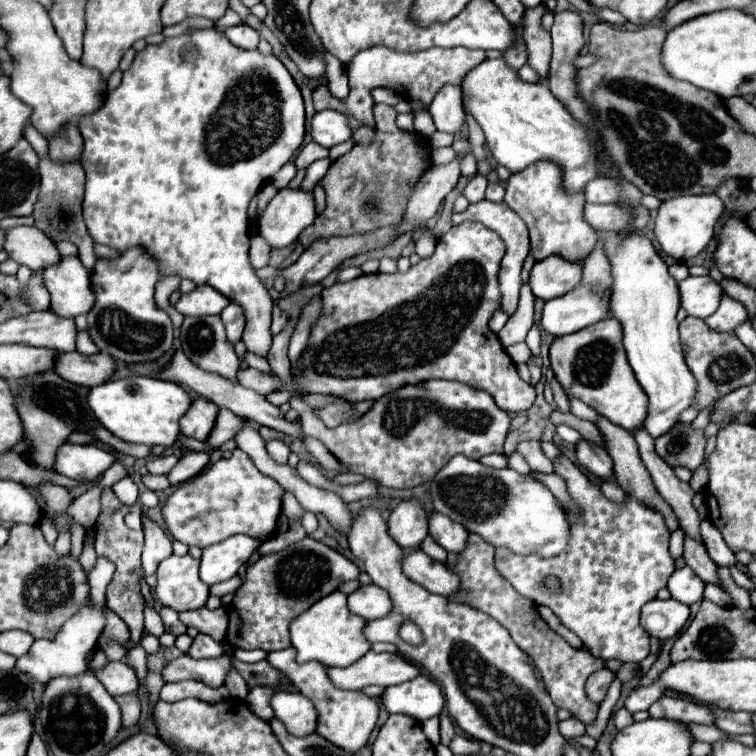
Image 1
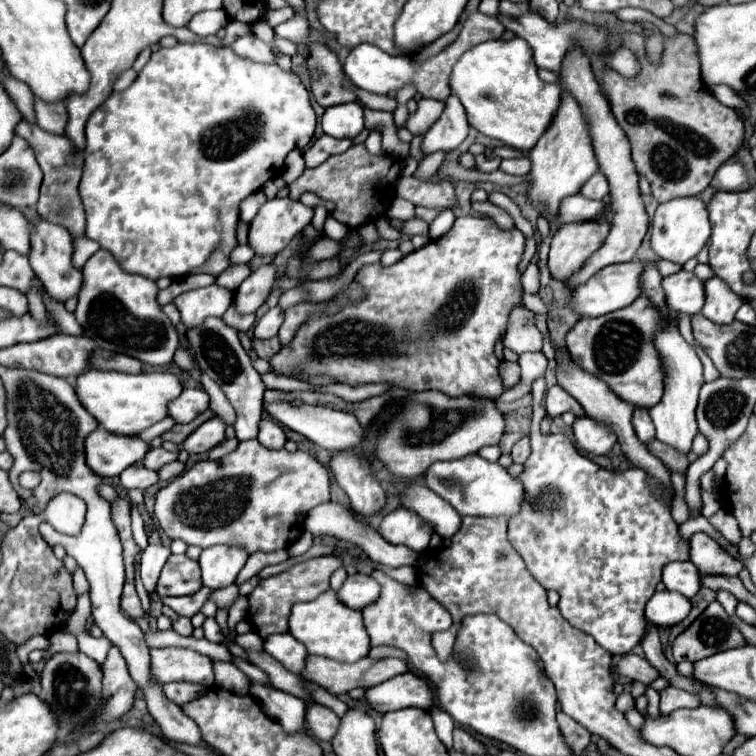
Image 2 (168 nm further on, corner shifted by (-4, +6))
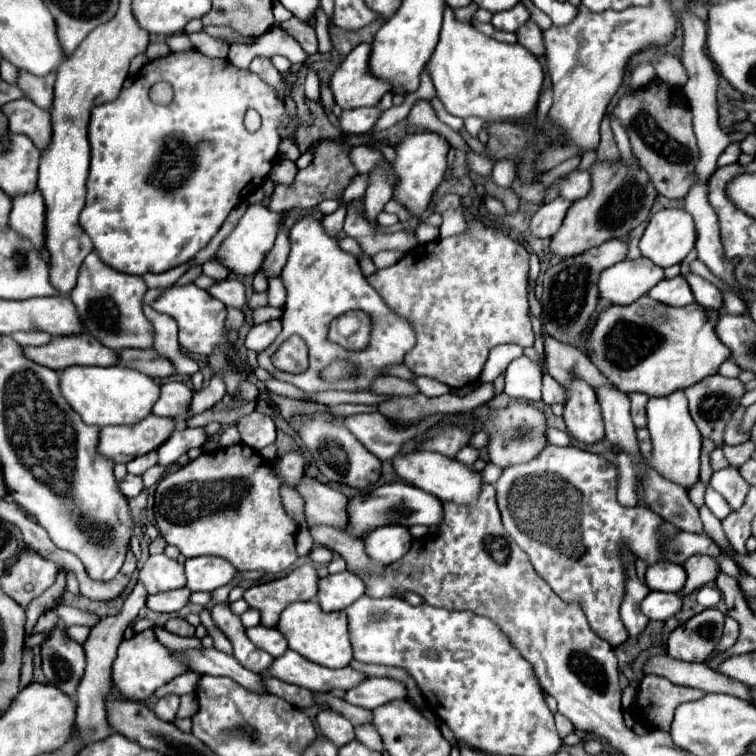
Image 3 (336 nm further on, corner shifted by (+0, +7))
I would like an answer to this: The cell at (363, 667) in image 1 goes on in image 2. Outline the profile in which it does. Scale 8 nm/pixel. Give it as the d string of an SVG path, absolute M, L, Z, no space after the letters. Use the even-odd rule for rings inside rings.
M310 656L302 676L316 682L316 684L320 684L320 686L324 686L328 692L338 696L338 694L344 694L344 692L348 692L352 688L358 688L358 686L364 686L364 688L376 686L376 684L386 682L386 680L390 680L398 674L404 674L408 670L410 670L408 664L400 658L370 658L370 656L364 656L356 664L342 664L338 660L326 658L326 656Z

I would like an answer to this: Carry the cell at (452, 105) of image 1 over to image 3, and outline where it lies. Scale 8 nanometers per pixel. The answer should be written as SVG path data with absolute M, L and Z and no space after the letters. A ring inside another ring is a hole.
M424 131L424 133L412 133L402 137L400 143L394 143L394 151L396 151L396 159L392 163L392 169L394 169L396 185L392 199L400 203L408 213L420 217L428 209L438 185L444 181L448 169L446 155L450 151L450 145L442 135Z

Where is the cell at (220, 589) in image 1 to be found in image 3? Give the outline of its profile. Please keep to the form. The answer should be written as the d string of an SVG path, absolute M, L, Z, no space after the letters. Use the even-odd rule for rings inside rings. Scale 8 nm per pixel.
M180 587L174 591L164 591L164 593L156 593L156 595L148 595L146 597L146 607L158 613L176 613L180 611L190 597L190 589L188 587Z

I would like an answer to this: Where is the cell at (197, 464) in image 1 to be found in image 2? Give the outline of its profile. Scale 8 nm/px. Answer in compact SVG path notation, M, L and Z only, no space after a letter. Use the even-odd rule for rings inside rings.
M180 460L170 462L170 464L166 464L166 466L160 468L160 472L158 472L160 474L160 480L172 480L172 478L180 476L184 472L184 468L186 468L186 464L180 462Z

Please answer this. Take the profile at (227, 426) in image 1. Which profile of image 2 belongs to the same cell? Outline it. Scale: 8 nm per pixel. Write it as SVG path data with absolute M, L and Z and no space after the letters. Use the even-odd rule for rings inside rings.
M214 416L214 418L208 418L204 424L200 424L186 438L186 444L182 442L182 448L186 448L186 452L202 454L218 446L224 438L226 438L226 422L220 416Z

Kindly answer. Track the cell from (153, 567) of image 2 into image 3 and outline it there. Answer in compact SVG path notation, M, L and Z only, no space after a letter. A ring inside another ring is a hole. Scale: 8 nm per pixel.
M136 585L132 589L132 593L124 599L124 607L120 609L118 615L114 617L104 617L100 619L98 625L92 627L90 631L90 637L86 639L84 643L84 651L86 651L86 673L76 689L76 701L78 701L78 717L76 717L76 727L80 729L78 733L78 739L80 739L80 749L90 745L90 743L96 743L96 741L102 741L110 735L110 727L106 723L106 709L104 709L104 695L108 693L110 689L110 667L112 667L112 661L116 657L116 645L120 645L120 641L124 639L124 629L130 627L130 623L138 617L138 611L144 607L144 597L148 593L144 593L144 585Z

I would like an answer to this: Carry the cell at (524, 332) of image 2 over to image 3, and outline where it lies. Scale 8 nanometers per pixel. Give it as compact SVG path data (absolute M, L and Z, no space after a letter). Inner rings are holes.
M500 345L500 347L494 347L490 351L486 367L484 367L482 375L480 375L480 381L482 383L492 383L496 377L502 375L502 371L508 367L508 363L518 359L520 355L522 355L522 347L518 347L518 345Z

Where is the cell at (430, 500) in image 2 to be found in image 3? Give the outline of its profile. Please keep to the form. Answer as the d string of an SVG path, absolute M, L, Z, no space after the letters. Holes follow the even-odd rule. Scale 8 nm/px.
M396 481L396 483L386 483L382 487L374 487L368 493L358 493L350 497L348 507L346 507L346 517L348 517L346 531L356 537L362 537L384 525L402 525L402 527L428 525L432 527L442 521L442 501L422 489Z

